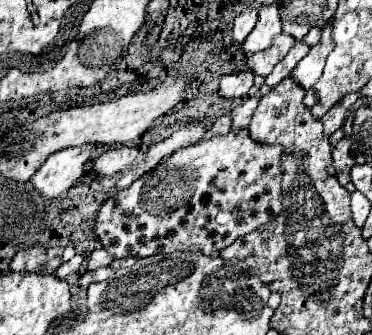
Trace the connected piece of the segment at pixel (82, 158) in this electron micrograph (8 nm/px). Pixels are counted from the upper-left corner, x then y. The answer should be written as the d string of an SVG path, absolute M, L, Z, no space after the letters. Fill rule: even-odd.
M85 143L49 155L45 165L31 177L31 183L43 197L59 197L69 187L73 187L79 177L83 177L85 165L93 157L93 149L93 143Z

